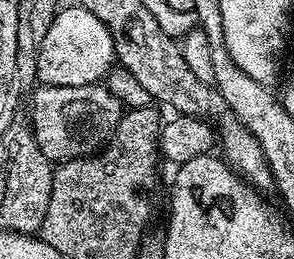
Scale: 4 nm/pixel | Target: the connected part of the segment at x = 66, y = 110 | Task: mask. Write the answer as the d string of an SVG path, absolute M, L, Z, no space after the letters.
M105 83L89 84L88 86L48 86L35 87L30 100L30 117L28 123L34 130L34 137L40 150L51 162L75 160L81 156L95 155L114 135L124 115L124 104L116 94L110 92Z

